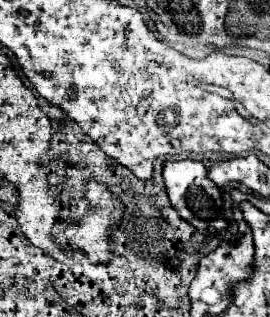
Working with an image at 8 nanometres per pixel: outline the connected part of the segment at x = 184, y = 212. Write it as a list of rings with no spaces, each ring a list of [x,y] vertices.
[[[167,160],[163,166],[163,182],[169,194],[173,208],[177,208],[179,216],[193,224],[199,232],[221,232],[227,228],[227,220],[221,210],[221,194],[213,180],[207,178],[207,168],[197,160]]]

